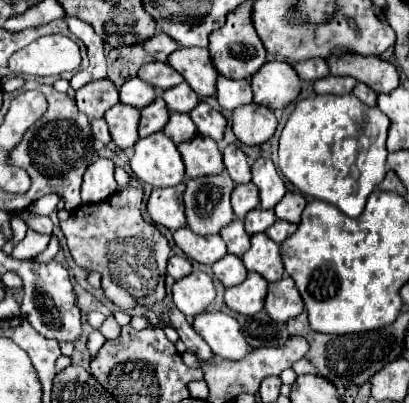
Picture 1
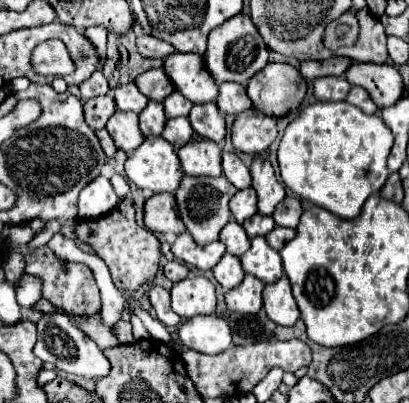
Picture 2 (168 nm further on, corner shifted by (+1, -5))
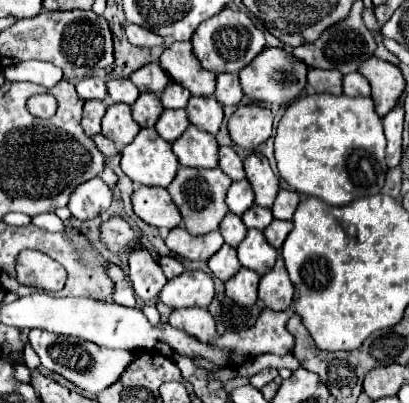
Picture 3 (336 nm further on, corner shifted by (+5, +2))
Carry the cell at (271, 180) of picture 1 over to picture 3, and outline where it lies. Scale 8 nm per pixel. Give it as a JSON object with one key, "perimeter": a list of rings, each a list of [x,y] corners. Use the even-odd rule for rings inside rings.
{"perimeter":[[[261,152],[249,154],[243,164],[245,164],[247,180],[251,182],[255,192],[255,204],[269,208],[279,192],[279,178],[275,176],[267,158]]]}

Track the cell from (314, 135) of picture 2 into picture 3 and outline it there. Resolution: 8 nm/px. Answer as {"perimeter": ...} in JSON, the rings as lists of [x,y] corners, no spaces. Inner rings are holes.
{"perimeter":[[[313,94],[291,102],[275,132],[279,176],[297,192],[345,206],[359,196],[373,196],[385,184],[385,134],[371,98]]]}

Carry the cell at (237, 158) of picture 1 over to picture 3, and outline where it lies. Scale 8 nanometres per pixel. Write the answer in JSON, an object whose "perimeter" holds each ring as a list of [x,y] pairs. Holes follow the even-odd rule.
{"perimeter":[[[221,146],[219,148],[219,168],[231,178],[231,180],[243,180],[245,170],[241,158],[235,154],[231,146]]]}

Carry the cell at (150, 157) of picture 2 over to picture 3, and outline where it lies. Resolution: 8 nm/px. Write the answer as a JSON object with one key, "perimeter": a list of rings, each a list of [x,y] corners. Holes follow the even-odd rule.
{"perimeter":[[[141,128],[131,144],[121,152],[121,168],[133,180],[134,189],[141,186],[167,188],[177,174],[179,162],[155,128]]]}

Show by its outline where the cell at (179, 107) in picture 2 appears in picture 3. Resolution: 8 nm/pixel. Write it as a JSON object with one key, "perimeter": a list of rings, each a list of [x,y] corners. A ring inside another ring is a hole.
{"perimeter":[[[171,82],[171,84],[167,84],[167,88],[163,90],[161,104],[163,104],[163,108],[185,108],[189,96],[191,96],[191,94],[189,94],[181,84]]]}

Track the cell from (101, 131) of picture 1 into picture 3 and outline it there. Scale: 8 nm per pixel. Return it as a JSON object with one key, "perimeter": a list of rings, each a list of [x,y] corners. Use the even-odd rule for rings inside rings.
{"perimeter":[[[97,134],[93,142],[95,142],[95,146],[99,148],[99,152],[101,152],[103,156],[107,156],[107,158],[109,158],[109,156],[117,156],[117,154],[119,154],[119,150],[115,148],[115,144],[113,144],[111,140],[107,140],[103,134]]]}

